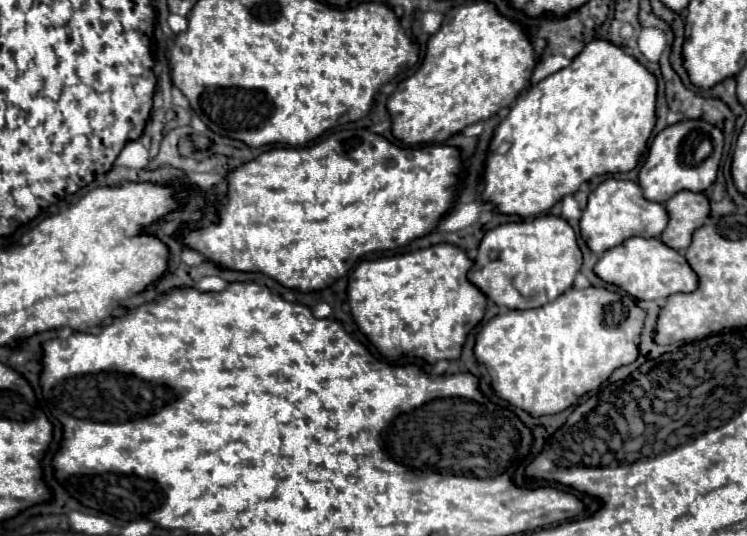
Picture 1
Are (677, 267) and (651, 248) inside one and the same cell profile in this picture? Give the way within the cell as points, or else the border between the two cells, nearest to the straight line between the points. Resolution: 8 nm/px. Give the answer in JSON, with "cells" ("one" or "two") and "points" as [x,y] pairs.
{"cells":"one","points":[[663,265]]}

